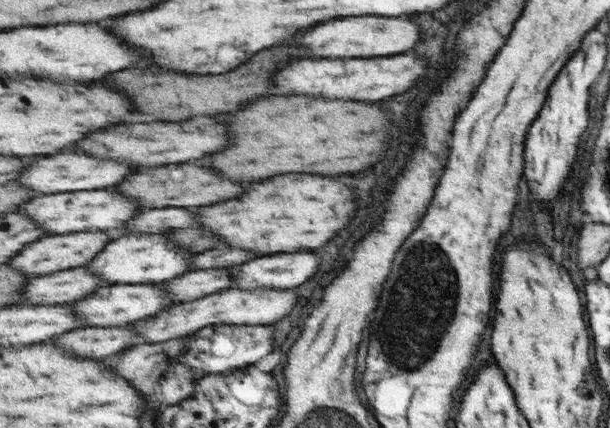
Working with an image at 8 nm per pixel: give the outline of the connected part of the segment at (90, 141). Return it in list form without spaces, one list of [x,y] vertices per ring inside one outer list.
[[[188,120],[182,124],[158,122],[158,124],[120,124],[114,128],[106,128],[104,132],[94,132],[94,136],[86,136],[82,144],[76,148],[90,152],[98,158],[122,160],[122,164],[130,164],[134,168],[140,166],[162,166],[162,164],[180,164],[192,158],[204,158],[206,154],[224,150],[230,138],[226,134],[224,124],[210,124],[210,120]]]

